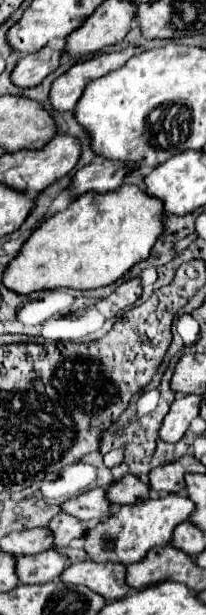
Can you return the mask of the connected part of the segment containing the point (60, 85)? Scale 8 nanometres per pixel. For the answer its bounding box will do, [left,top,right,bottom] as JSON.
[50,46,138,112]

